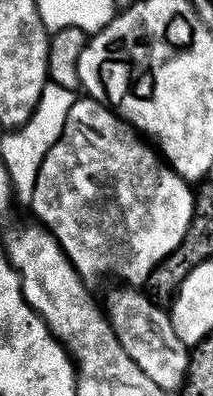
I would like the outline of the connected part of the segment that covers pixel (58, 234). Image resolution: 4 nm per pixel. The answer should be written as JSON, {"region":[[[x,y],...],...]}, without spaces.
{"region":[[[82,95],[72,103],[60,139],[52,143],[44,163],[40,163],[28,204],[38,216],[37,224],[56,238],[83,281],[93,283],[97,277],[111,273],[122,280],[119,282],[138,287],[169,253],[180,247],[180,239],[192,223],[196,193],[191,182],[171,169],[157,148],[129,121],[123,121],[109,104],[94,100],[98,99]]]}

